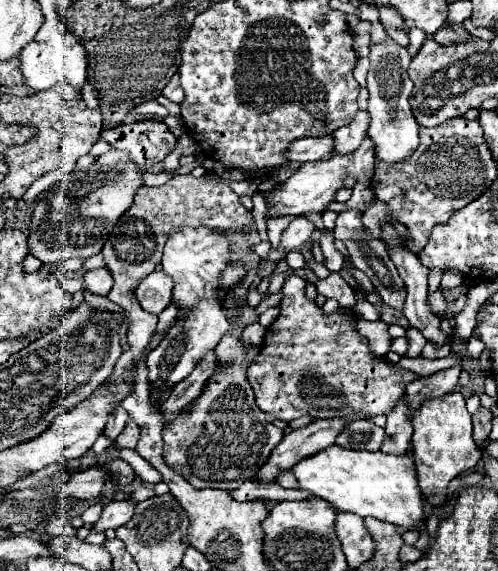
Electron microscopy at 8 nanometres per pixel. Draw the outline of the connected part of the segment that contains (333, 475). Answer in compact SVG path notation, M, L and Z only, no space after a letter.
M332 444L292 466L300 490L328 500L336 510L346 510L362 518L374 516L384 522L414 530L422 526L424 510L416 468L410 456L390 456L384 452L348 450Z

